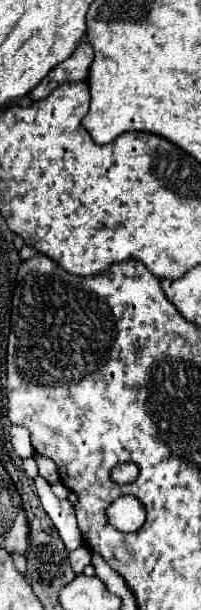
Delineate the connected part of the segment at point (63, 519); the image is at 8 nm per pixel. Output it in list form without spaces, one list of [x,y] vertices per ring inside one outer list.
[[[38,476],[34,482],[36,482],[36,490],[38,490],[38,498],[42,502],[42,508],[46,510],[46,514],[54,522],[66,550],[72,552],[72,550],[80,548],[82,546],[82,534],[78,532],[74,506],[68,500],[56,498],[50,490],[50,484],[42,476]]]

